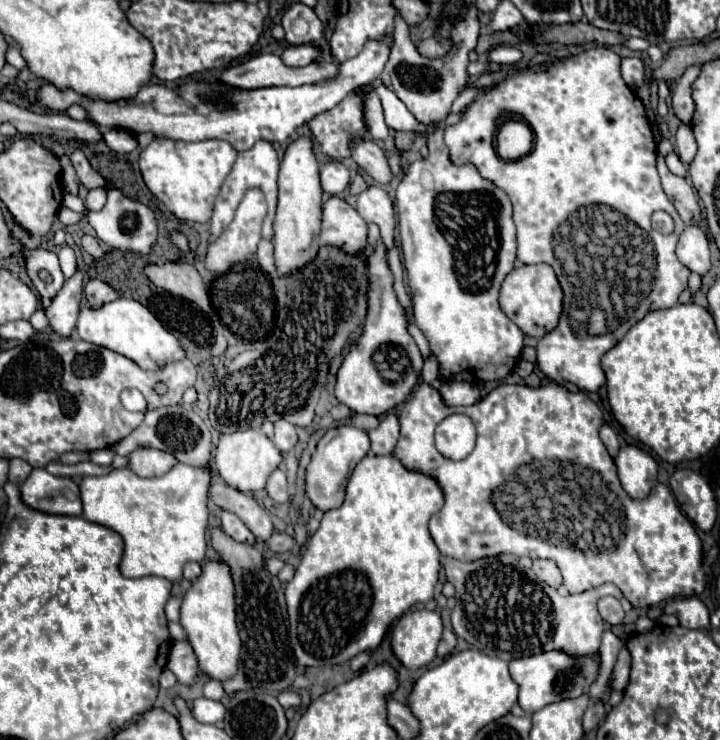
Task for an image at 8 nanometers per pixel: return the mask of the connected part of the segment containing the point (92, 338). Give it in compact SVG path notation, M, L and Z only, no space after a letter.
M118 298L118 300L102 304L100 308L90 308L88 304L84 304L80 308L76 332L82 340L114 350L134 360L144 370L156 370L166 366L168 362L184 358L184 350L178 346L176 336L172 336L144 304L132 298Z

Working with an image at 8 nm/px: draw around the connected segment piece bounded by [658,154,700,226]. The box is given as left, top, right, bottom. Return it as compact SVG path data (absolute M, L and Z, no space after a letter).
M658 154L658 172L660 172L660 178L662 178L662 188L664 188L666 196L668 196L668 200L678 210L680 218L684 220L684 224L686 226L700 224L700 208L698 208L698 202L696 202L692 186L684 178L674 176L666 168L664 156L660 156L660 154Z

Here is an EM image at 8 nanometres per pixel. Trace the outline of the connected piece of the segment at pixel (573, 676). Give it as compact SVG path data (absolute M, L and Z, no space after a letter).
M550 650L536 656L516 658L510 662L510 676L518 682L520 694L518 704L528 712L534 714L536 710L564 700L564 698L578 698L590 690L590 686L598 680L600 672L600 654L592 656L572 656L568 652Z

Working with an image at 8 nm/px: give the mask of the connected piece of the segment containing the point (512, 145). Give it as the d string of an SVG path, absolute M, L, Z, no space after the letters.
M508 118L496 132L496 150L502 160L524 158L532 150L534 134L520 118Z

